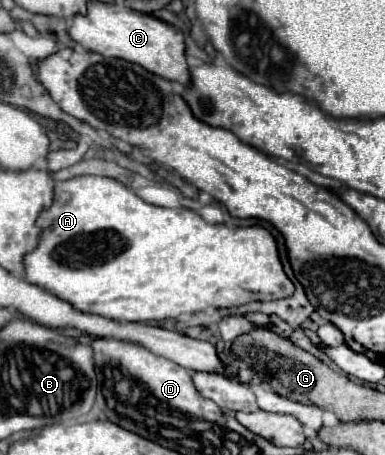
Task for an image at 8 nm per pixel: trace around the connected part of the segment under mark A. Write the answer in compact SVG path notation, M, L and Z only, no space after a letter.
M81 175L81 177L67 179L67 181L57 181L55 187L53 187L53 203L45 211L41 211L41 215L37 219L37 227L41 229L37 247L23 257L25 281L31 283L31 285L39 285L41 289L53 293L55 297L71 303L77 311L101 315L105 319L113 319L113 321L119 321L119 323L163 321L163 319L173 319L181 313L199 313L207 307L229 309L229 307L245 305L249 301L271 301L271 299L283 299L283 297L293 295L293 283L283 273L283 265L281 265L279 255L277 255L277 243L267 229L263 229L263 227L235 227L235 229L231 229L227 225L209 225L197 213L193 213L185 207L165 209L165 207L149 205L135 191L127 189L125 185L121 185L119 181L109 179L109 177Z

